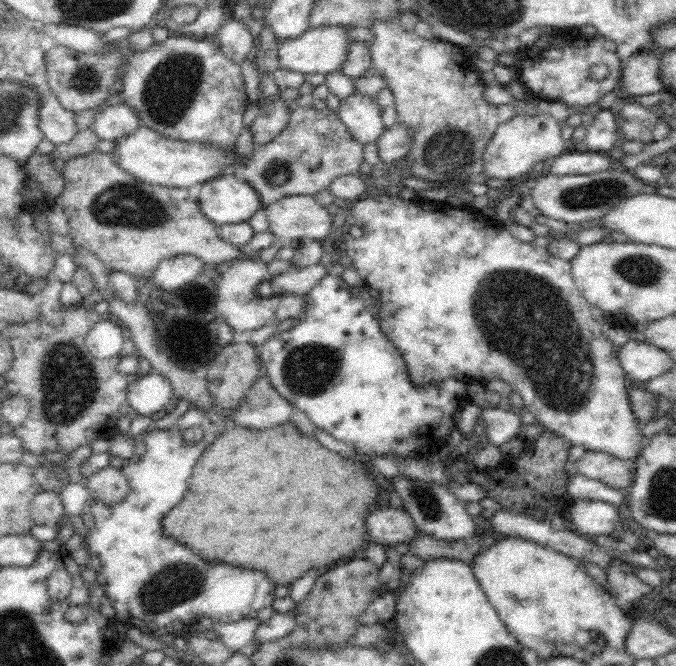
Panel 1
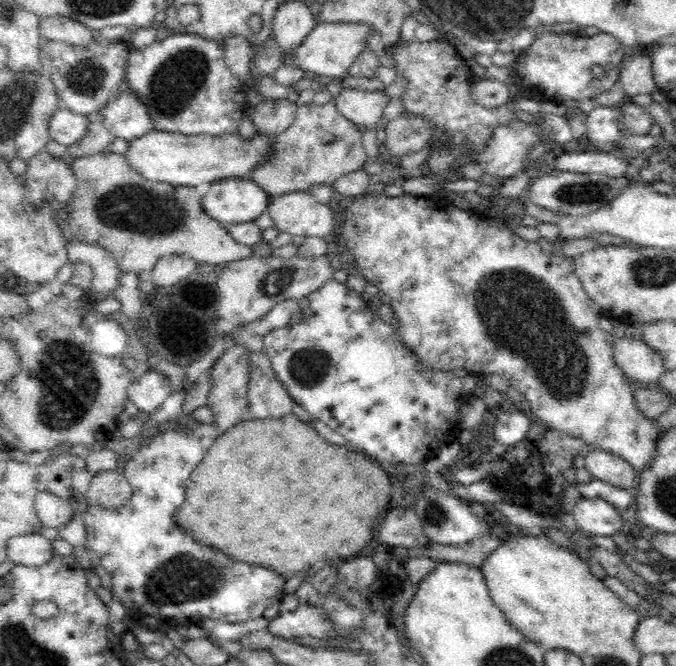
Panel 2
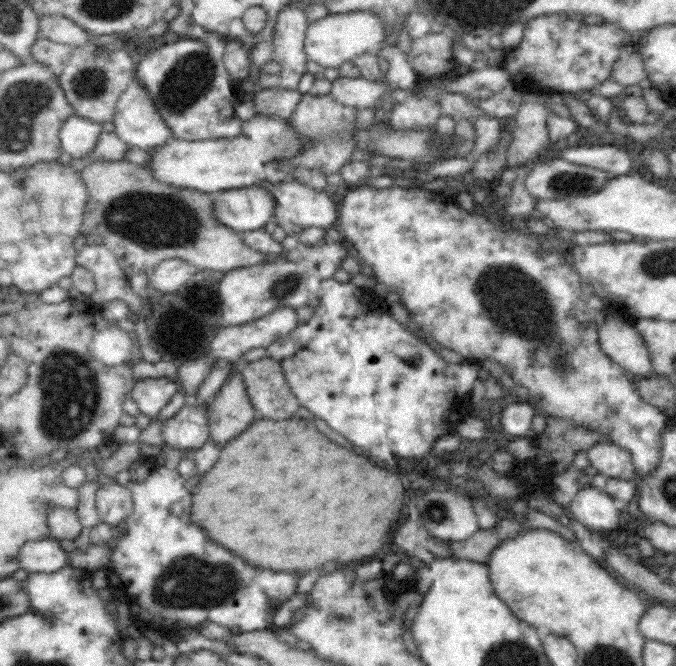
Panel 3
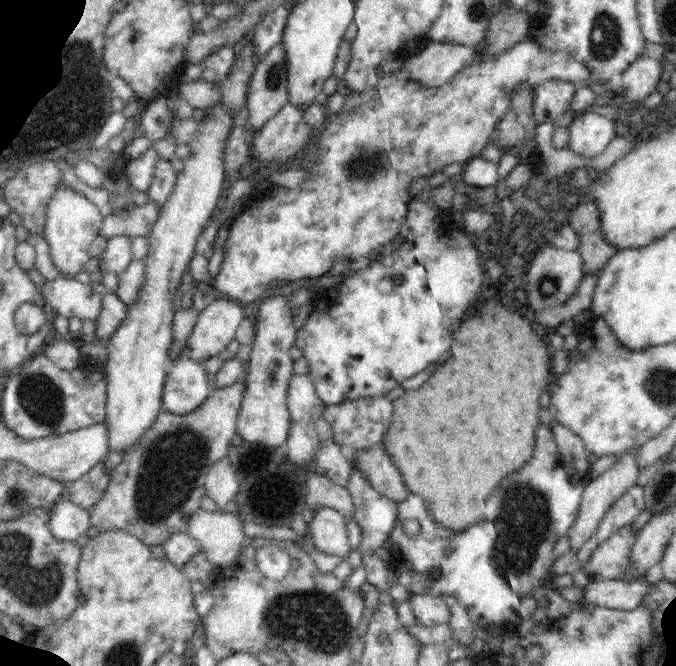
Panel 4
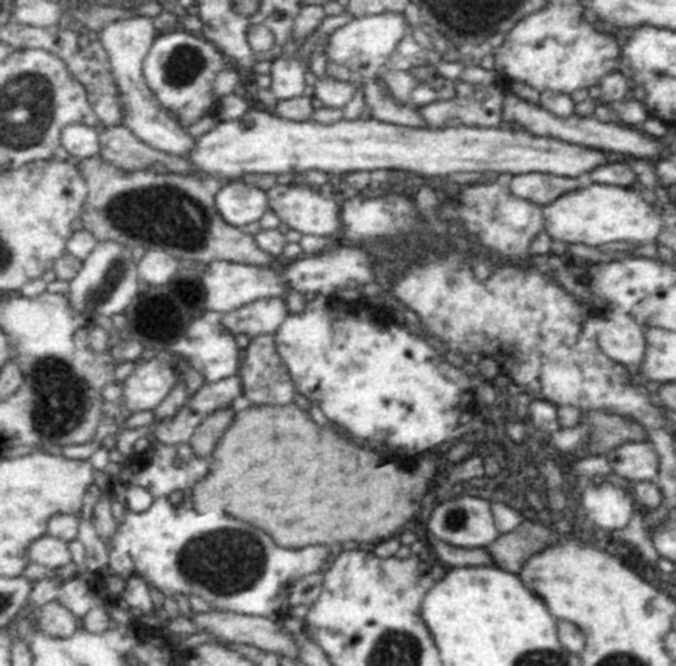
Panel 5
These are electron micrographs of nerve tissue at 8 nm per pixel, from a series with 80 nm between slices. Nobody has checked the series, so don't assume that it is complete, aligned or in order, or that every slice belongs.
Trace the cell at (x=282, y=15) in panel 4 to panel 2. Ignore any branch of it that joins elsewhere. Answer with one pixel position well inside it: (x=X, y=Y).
(x=609, y=163)

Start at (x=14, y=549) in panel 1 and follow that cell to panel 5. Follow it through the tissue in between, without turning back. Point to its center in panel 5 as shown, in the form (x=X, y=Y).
(x=52, y=553)

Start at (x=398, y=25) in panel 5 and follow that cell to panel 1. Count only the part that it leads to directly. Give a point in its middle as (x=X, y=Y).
(x=317, y=51)

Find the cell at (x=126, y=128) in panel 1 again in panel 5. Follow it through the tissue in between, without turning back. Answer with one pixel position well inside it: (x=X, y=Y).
(x=127, y=41)

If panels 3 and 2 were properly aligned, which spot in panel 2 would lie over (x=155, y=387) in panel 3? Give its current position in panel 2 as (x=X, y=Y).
(x=152, y=379)

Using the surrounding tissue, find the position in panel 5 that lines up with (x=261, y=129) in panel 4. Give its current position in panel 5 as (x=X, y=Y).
(x=506, y=196)

